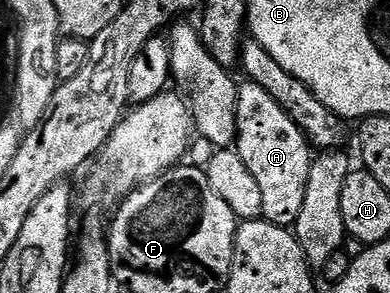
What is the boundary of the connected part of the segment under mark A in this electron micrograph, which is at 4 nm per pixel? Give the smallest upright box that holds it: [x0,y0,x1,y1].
[234,82,313,229]

